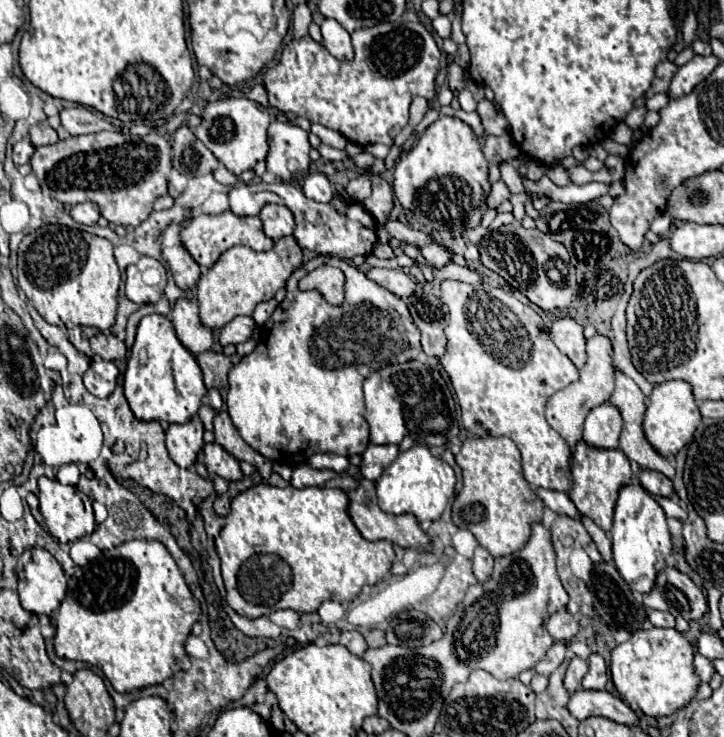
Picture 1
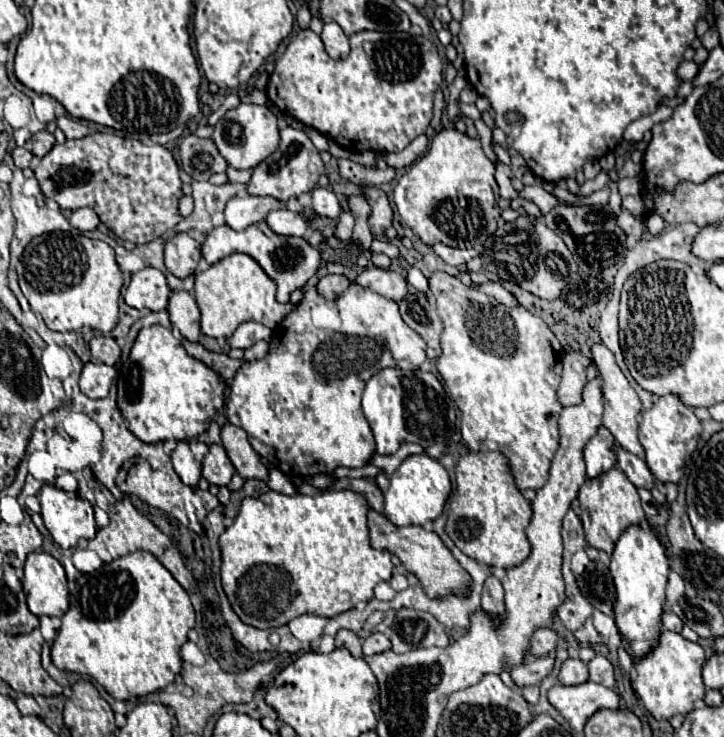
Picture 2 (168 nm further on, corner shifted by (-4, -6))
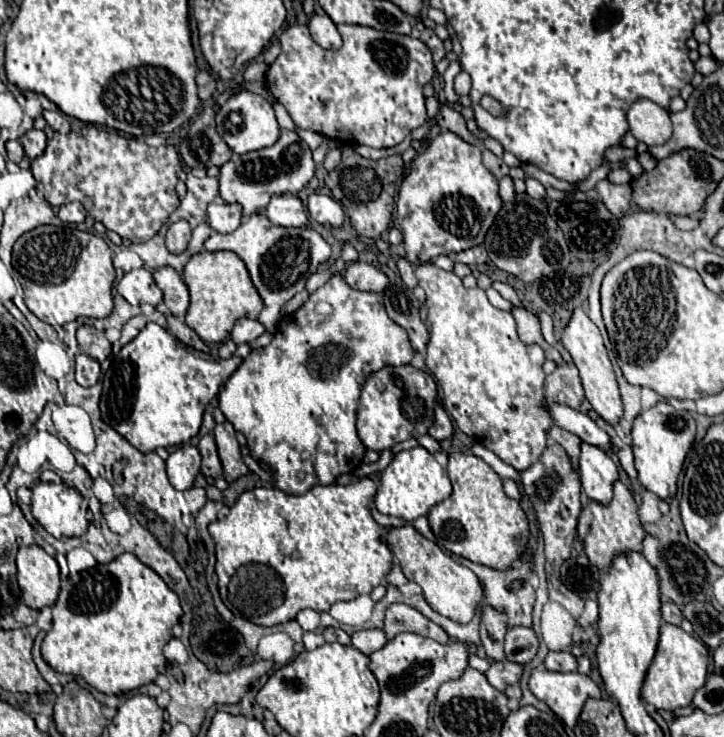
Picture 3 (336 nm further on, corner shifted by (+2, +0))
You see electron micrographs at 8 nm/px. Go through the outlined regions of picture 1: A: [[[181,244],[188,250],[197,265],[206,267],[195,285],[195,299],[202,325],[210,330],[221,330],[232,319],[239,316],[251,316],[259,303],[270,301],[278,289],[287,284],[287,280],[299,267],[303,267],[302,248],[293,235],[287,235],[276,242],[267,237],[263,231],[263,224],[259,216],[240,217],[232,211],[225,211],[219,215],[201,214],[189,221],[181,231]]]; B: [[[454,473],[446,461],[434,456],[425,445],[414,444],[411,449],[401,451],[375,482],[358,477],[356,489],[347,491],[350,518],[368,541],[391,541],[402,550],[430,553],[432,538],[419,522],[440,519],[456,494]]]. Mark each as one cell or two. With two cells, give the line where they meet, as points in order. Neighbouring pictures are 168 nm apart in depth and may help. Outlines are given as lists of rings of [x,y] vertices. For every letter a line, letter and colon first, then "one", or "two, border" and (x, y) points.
A: two, border (275, 242), (271, 248), (263, 251), (256, 251), (243, 245), (231, 246), (207, 268)
B: two, border (375, 482), (376, 501), (385, 512), (392, 514), (408, 512), (418, 522)

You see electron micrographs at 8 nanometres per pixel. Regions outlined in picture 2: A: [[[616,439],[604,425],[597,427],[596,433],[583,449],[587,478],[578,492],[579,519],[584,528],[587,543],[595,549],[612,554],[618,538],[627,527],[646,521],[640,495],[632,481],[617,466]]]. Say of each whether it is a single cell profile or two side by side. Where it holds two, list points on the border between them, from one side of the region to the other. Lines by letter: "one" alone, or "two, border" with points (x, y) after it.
A: two, border (616, 466), (611, 466), (596, 476), (587, 478)

